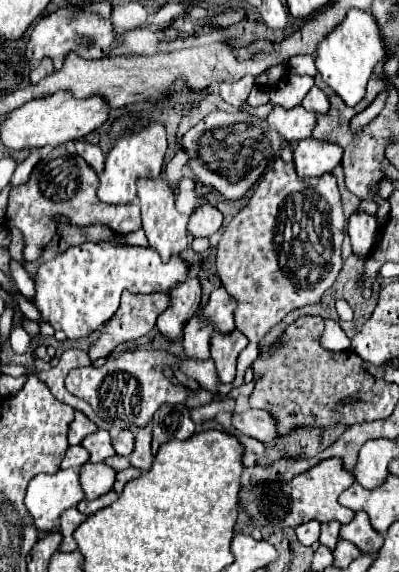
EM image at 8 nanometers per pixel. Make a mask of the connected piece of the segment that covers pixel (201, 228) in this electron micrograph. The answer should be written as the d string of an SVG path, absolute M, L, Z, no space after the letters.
M205 203L195 209L195 213L189 219L189 233L193 237L211 237L215 231L219 231L223 223L223 215L217 207Z

